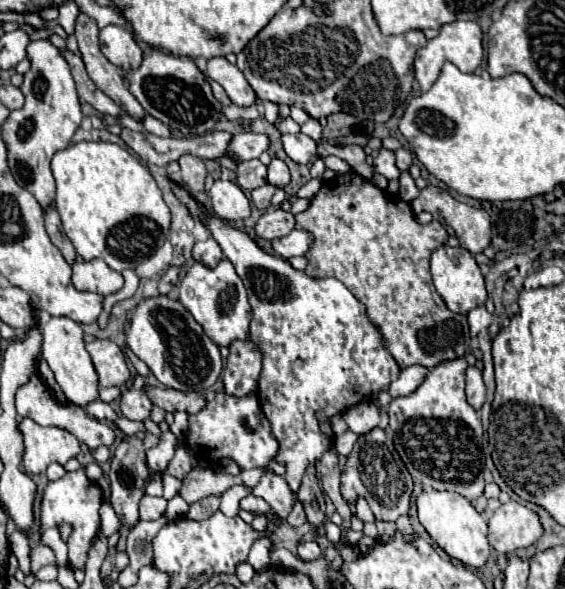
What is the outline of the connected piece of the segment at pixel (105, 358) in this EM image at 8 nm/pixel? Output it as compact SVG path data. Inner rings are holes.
M92 340L86 344L86 350L92 356L92 364L98 372L100 386L122 386L130 380L124 354L118 344L114 344L112 340Z

